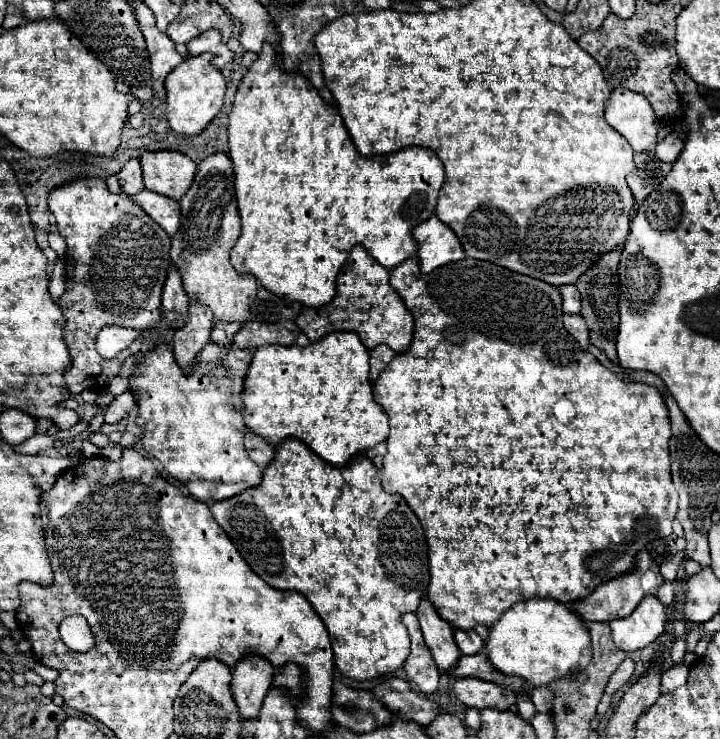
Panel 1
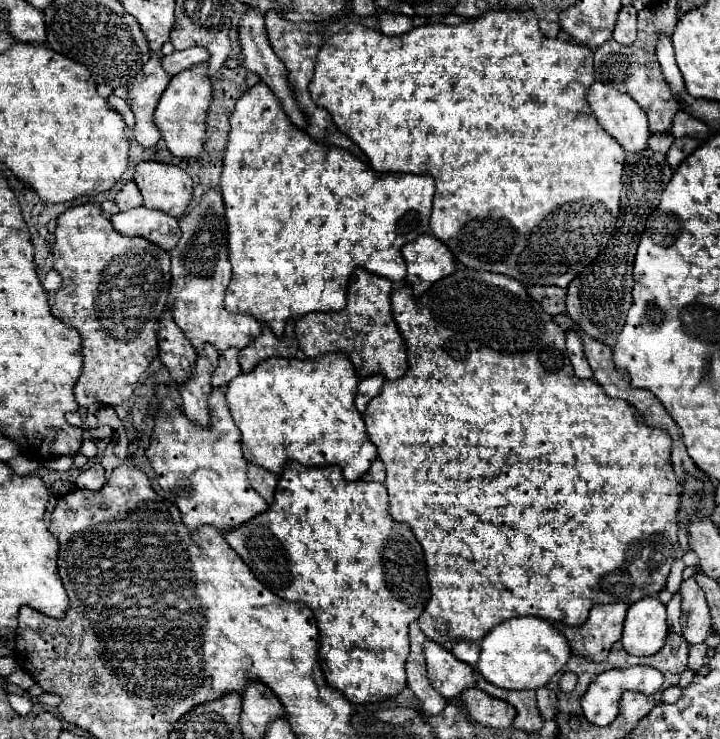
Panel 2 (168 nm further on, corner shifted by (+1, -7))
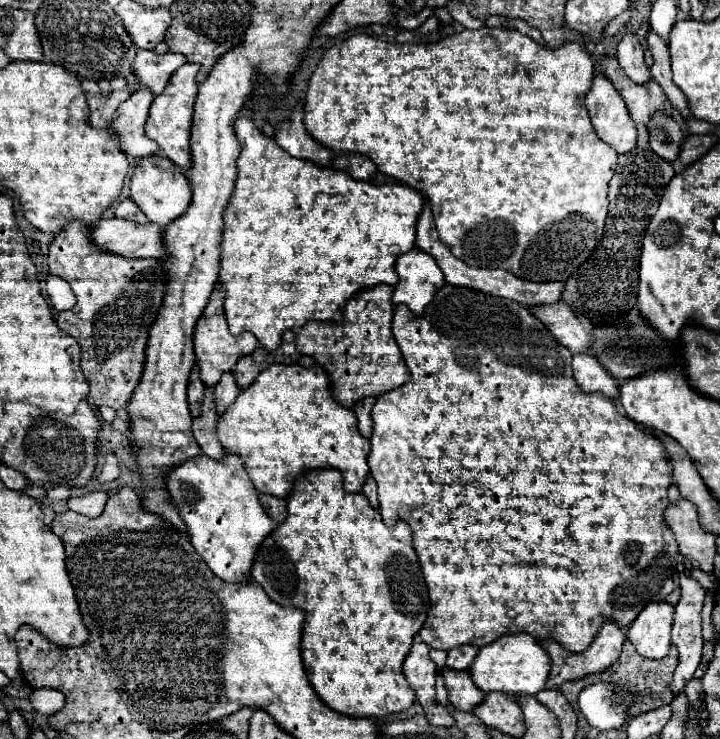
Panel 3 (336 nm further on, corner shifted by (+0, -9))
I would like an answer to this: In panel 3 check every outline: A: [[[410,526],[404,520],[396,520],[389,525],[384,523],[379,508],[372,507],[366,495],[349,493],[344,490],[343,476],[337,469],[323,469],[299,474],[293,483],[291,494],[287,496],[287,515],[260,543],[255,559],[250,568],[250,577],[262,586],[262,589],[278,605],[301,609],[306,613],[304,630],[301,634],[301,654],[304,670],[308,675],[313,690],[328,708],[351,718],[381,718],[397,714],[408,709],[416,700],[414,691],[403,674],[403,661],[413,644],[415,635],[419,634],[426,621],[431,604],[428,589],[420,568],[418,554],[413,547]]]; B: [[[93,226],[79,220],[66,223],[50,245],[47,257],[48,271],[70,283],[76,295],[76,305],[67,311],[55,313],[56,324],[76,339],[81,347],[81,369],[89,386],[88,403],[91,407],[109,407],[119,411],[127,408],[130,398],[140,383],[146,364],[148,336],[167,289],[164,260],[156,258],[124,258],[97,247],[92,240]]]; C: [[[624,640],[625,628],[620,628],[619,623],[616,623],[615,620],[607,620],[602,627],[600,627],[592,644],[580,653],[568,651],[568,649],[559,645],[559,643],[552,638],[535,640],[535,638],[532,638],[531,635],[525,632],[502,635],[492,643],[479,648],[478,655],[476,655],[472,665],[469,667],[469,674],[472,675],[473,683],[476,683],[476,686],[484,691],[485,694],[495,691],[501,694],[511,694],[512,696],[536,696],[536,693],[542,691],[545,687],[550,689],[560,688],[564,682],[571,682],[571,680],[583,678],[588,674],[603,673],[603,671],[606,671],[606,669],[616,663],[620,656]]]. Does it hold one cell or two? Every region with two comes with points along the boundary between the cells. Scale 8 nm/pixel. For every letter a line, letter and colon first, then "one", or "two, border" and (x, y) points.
A: one
B: one
C: two, border (539, 640), (539, 644), (551, 659), (548, 676), (544, 682), (546, 686)

